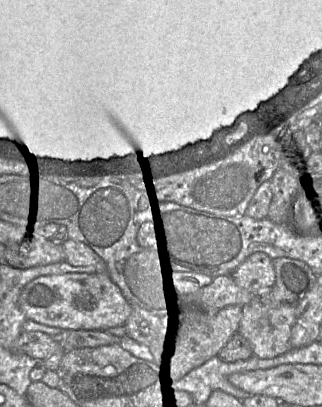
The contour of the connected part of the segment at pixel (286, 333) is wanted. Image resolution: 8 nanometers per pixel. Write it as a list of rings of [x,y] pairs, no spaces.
[[[256,297],[249,304],[243,306],[238,333],[251,343],[254,356],[270,359],[292,349],[290,336],[295,321],[296,306],[283,305],[273,308],[266,306],[260,301],[259,297]]]

